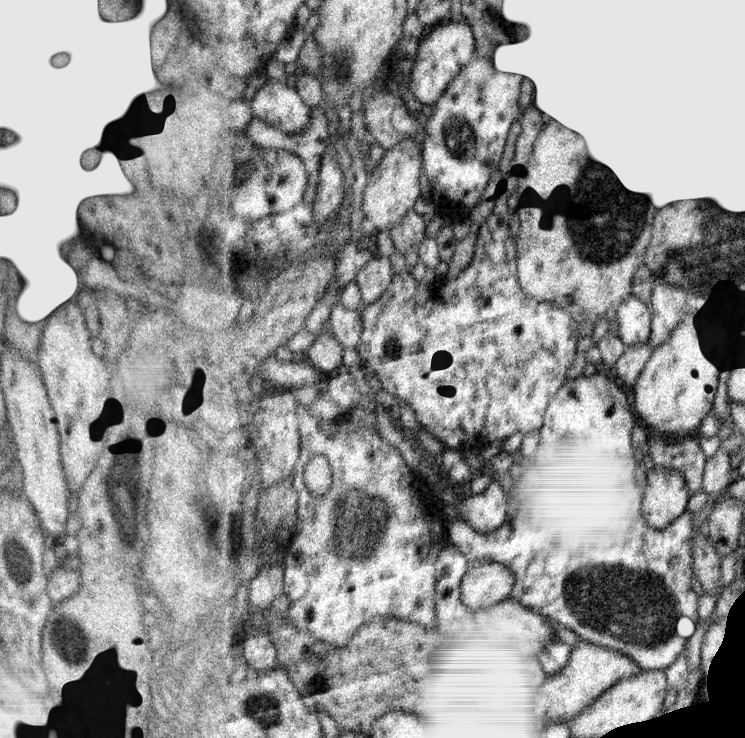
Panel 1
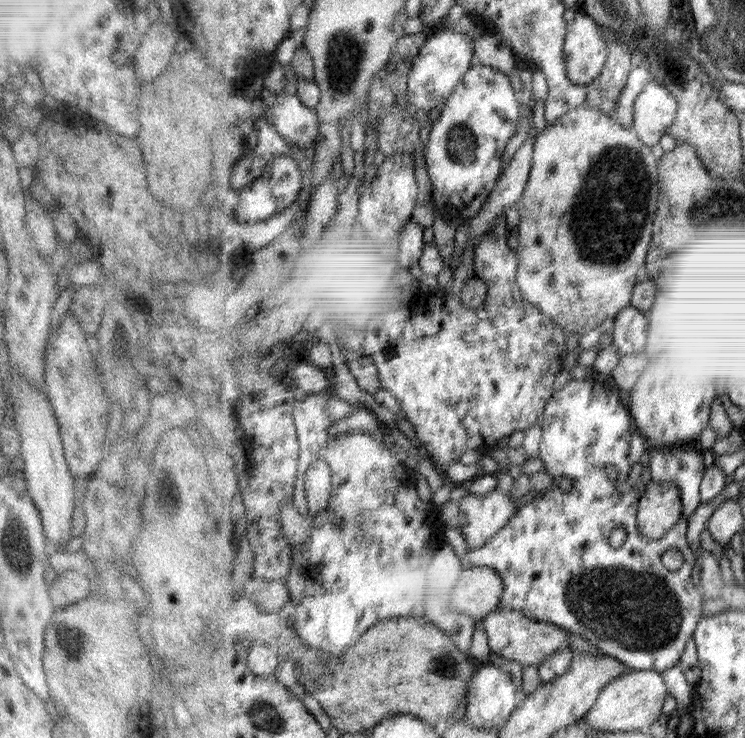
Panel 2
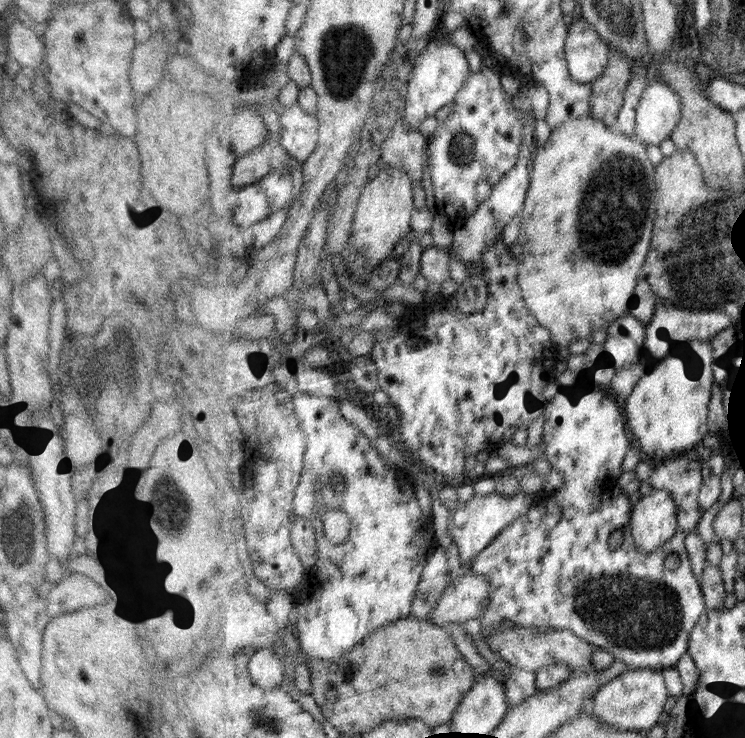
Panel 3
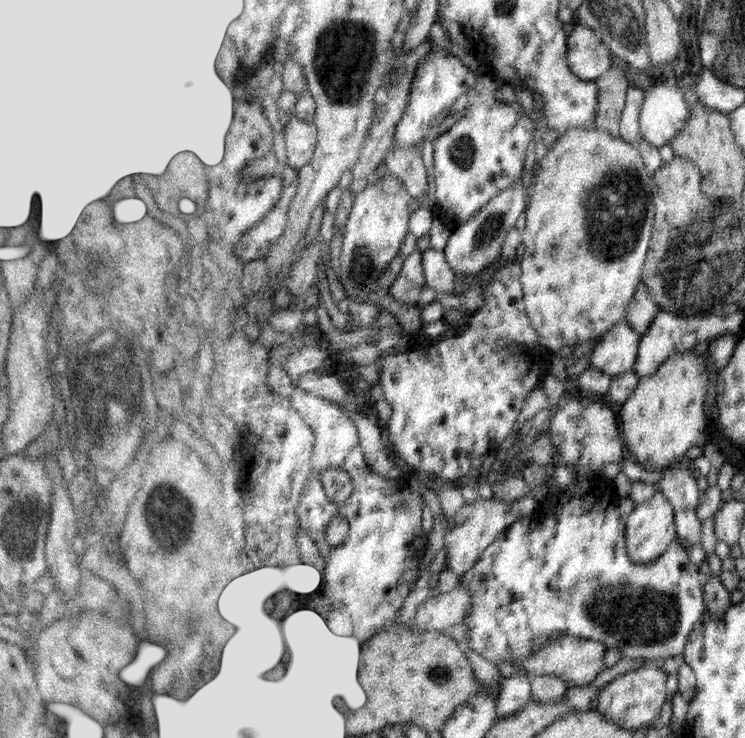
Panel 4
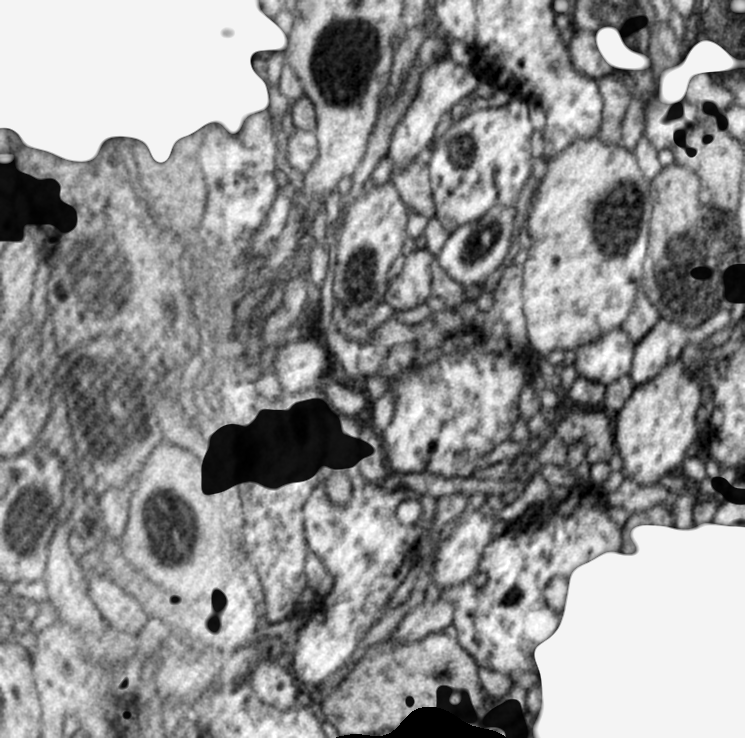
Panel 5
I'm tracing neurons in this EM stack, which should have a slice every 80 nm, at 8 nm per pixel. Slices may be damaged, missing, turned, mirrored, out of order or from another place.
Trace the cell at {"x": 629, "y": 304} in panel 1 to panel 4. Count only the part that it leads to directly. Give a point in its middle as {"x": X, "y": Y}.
{"x": 615, "y": 354}

